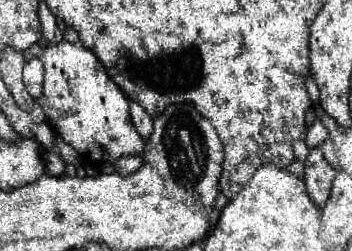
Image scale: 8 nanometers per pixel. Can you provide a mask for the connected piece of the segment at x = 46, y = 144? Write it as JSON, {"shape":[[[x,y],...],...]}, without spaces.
{"shape":[[[46,122],[34,124],[33,133],[44,149],[50,151],[54,146],[54,135],[52,128]]]}

